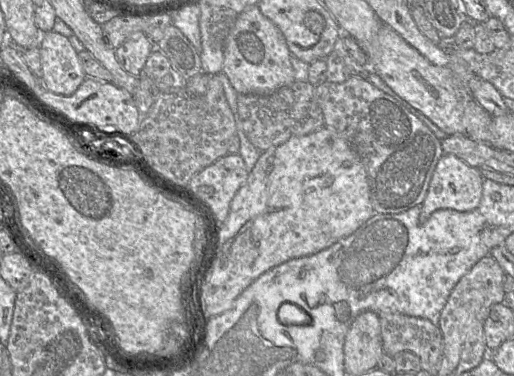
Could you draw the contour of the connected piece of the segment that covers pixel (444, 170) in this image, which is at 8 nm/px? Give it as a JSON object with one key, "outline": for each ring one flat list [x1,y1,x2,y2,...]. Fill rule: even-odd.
{"outline":[[443,154,437,163,429,184,427,195,421,204,420,223,424,223,429,216,439,209,453,209,467,212,476,209,482,198,483,181,479,169,470,166,453,154]]}

